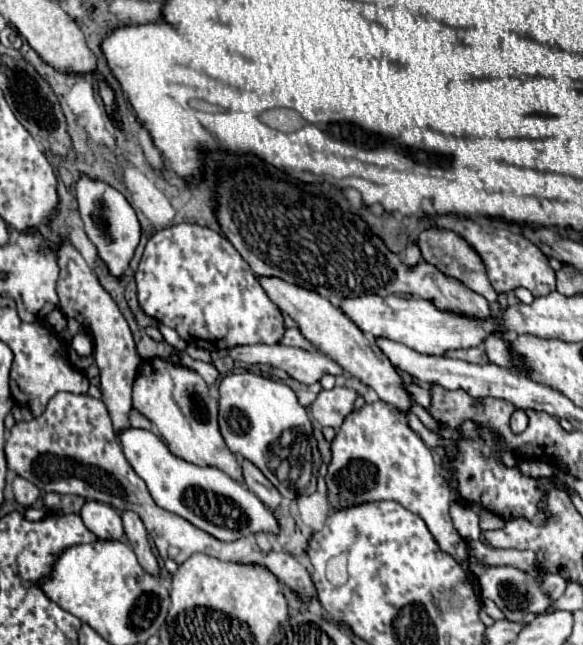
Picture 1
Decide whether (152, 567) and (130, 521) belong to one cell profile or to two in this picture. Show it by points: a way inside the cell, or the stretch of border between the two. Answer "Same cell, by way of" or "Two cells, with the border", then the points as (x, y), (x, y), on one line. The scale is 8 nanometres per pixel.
Same cell, by way of (146, 549), (133, 533)

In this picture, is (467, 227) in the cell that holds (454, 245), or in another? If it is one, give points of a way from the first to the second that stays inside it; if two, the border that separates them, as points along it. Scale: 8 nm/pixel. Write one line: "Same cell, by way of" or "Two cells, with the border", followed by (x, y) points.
Two cells, with the border (429, 225), (452, 230), (467, 240), (474, 249), (479, 250), (487, 276), (495, 292), (498, 293)

